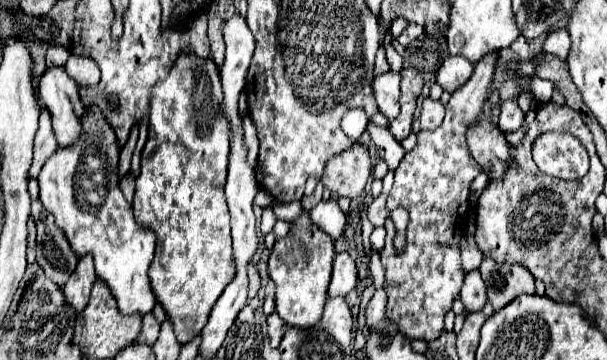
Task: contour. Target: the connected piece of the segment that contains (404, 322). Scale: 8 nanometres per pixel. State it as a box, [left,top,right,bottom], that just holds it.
[380,52,498,340]

